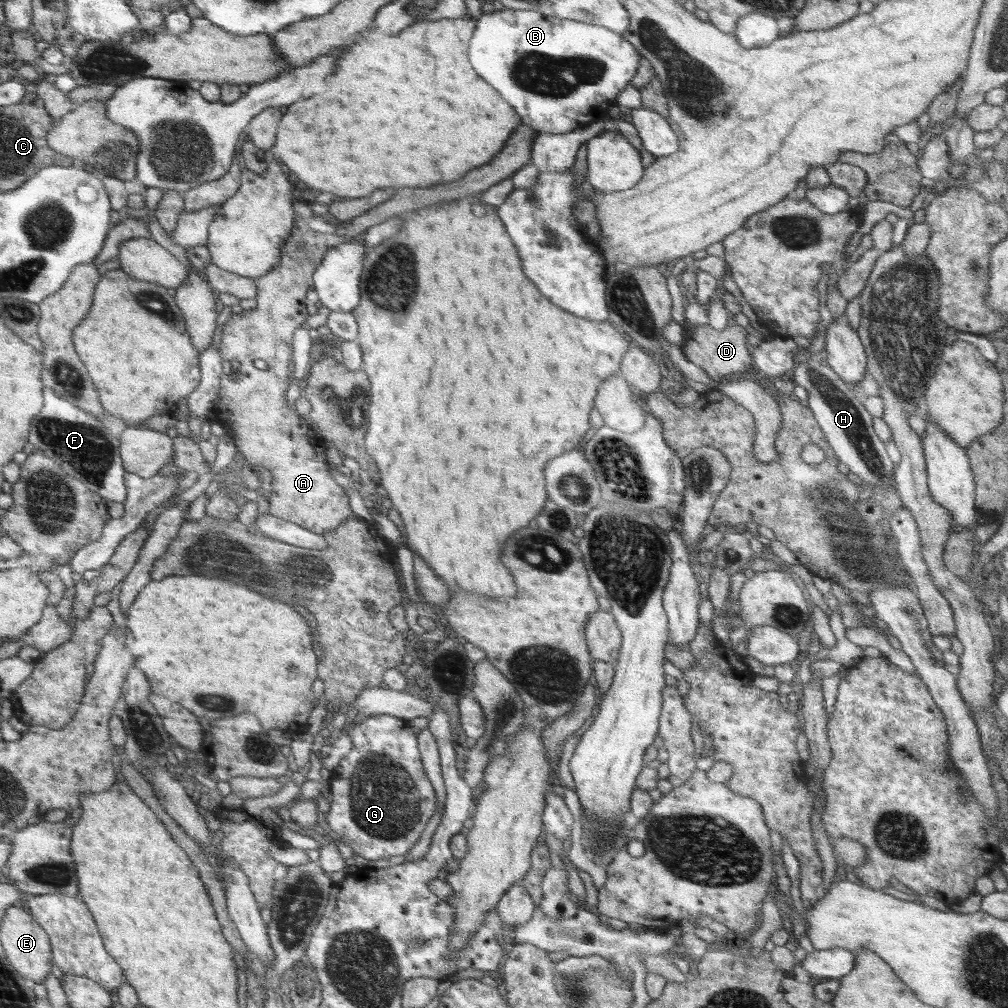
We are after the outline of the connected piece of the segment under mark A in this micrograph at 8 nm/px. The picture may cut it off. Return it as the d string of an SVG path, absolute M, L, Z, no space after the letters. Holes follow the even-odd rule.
M520 126L513 132L513 136L505 143L505 148L501 150L492 161L488 161L486 166L480 166L478 170L470 170L466 178L454 180L454 182L440 182L432 184L426 188L400 188L394 198L386 200L383 204L366 211L360 216L341 221L329 212L320 211L314 213L304 200L294 200L294 226L290 236L285 238L281 244L281 260L277 262L274 268L270 269L265 275L254 279L257 286L256 308L242 311L239 314L233 314L222 327L220 346L218 350L224 359L224 374L221 376L219 393L215 403L215 412L219 413L219 423L225 424L227 430L234 441L235 447L242 453L245 462L252 464L259 470L269 470L274 476L272 480L272 494L270 496L271 508L269 513L272 516L282 520L293 522L298 526L306 528L321 535L326 531L336 529L342 522L356 517L352 514L348 506L348 498L344 494L344 489L336 484L336 481L330 478L328 474L328 464L326 464L325 441L312 432L312 428L306 424L304 416L298 413L292 413L286 406L284 394L288 390L288 374L290 374L290 352L292 352L292 336L298 330L302 329L302 322L306 322L306 292L312 286L312 274L315 273L318 266L321 265L323 258L331 248L339 244L351 242L355 236L362 234L371 226L381 224L384 220L389 220L396 215L400 216L402 212L408 210L420 210L424 206L432 206L438 202L446 200L456 200L464 197L470 197L472 194L481 194L487 188L502 182L504 179L512 178L517 170L520 170L527 164L532 157L532 146L534 138L538 136L538 131L528 129L526 126ZM260 358L266 361L268 369L266 371L254 367L254 360Z

